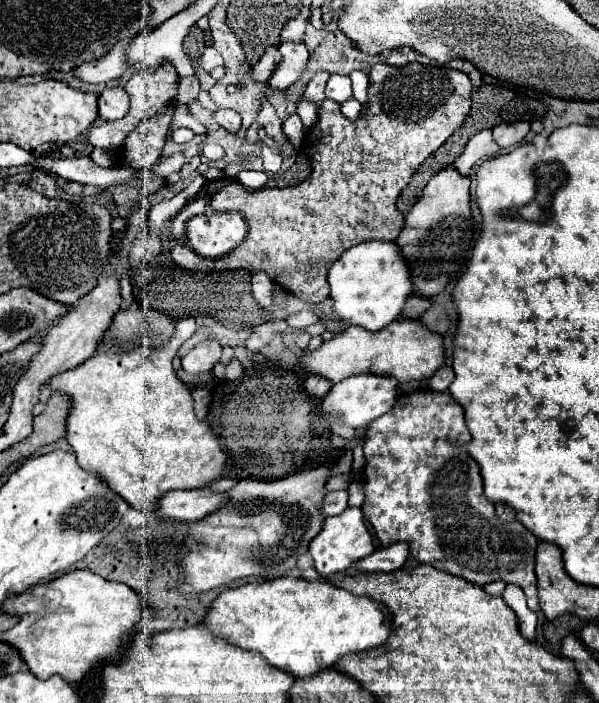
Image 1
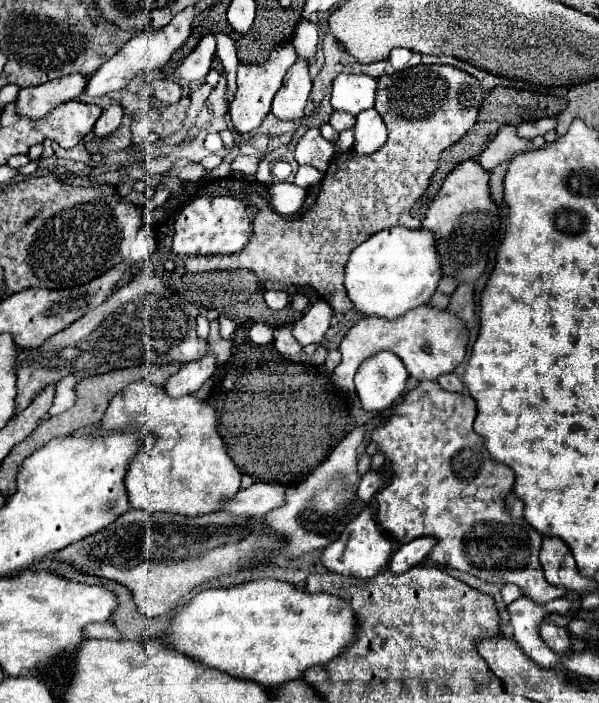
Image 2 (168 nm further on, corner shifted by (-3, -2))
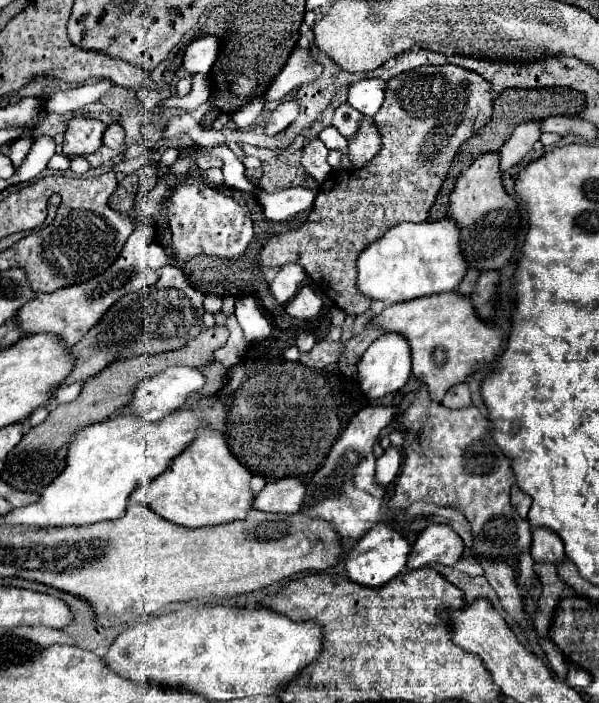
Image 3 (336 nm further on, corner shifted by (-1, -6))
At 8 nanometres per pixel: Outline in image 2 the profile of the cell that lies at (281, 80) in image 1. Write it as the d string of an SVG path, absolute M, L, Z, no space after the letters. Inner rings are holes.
M294 64L288 70L282 88L274 96L272 114L280 120L300 120L304 116L310 86L312 80L308 68L304 68L304 64Z

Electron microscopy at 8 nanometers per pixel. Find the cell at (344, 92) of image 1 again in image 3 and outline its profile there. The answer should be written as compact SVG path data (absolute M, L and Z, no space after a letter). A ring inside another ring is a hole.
M374 78L356 80L348 88L348 104L352 104L358 112L374 116L384 100L384 82Z

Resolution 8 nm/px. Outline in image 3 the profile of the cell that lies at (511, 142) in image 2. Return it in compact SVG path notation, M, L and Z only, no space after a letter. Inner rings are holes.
M538 120L520 124L498 152L500 154L500 172L506 172L508 168L516 166L526 154L530 154L532 146L538 138L540 138L540 122Z

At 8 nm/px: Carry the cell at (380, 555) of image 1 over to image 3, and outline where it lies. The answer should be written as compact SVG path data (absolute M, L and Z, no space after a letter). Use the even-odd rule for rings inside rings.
M430 524L414 542L408 570L416 570L428 564L446 564L454 566L464 550L462 538L446 524Z

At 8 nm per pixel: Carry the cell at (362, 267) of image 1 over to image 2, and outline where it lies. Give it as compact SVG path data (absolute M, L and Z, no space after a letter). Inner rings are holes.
M386 228L362 242L346 264L346 292L354 308L364 316L398 318L404 312L422 306L436 292L442 278L442 266L436 252L436 236L426 228Z

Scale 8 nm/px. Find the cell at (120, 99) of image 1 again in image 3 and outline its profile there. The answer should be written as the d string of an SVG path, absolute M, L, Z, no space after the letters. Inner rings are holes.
M112 122L106 132L104 132L104 146L110 146L110 148L120 148L124 144L124 130L118 122Z

